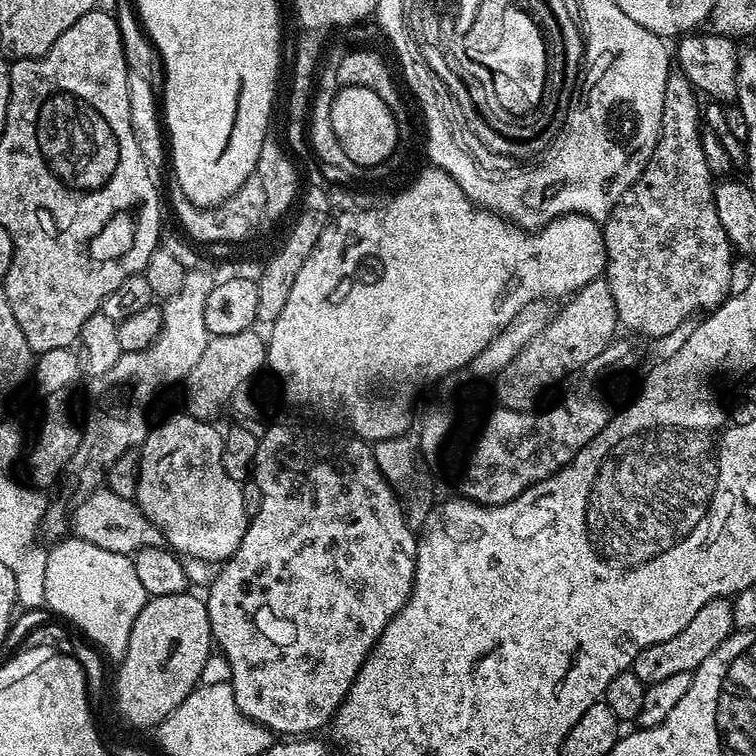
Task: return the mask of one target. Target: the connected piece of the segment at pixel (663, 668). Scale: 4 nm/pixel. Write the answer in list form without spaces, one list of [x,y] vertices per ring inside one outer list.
[[[717,598],[706,602],[706,606],[702,606],[702,610],[698,610],[698,614],[694,614],[690,622],[686,622],[682,631],[674,634],[674,638],[641,650],[634,658],[630,671],[646,686],[660,682],[662,678],[670,678],[673,674],[693,673],[698,665],[710,658],[710,654],[714,654],[714,650],[718,650],[718,646],[722,646],[733,628],[732,604],[727,599]]]

